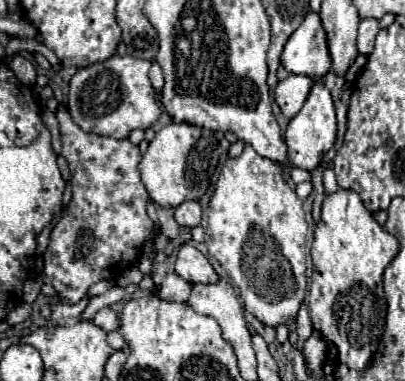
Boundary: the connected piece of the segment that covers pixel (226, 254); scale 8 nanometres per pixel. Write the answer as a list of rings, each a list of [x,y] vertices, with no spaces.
[[[246,144],[238,158],[228,158],[222,174],[218,178],[216,190],[208,204],[208,228],[204,244],[212,258],[216,258],[222,268],[230,274],[234,284],[240,288],[240,296],[250,314],[254,314],[266,326],[294,324],[298,316],[298,308],[306,298],[308,282],[306,282],[306,218],[302,200],[296,192],[284,182],[282,170],[276,162],[262,158],[256,150]]]

